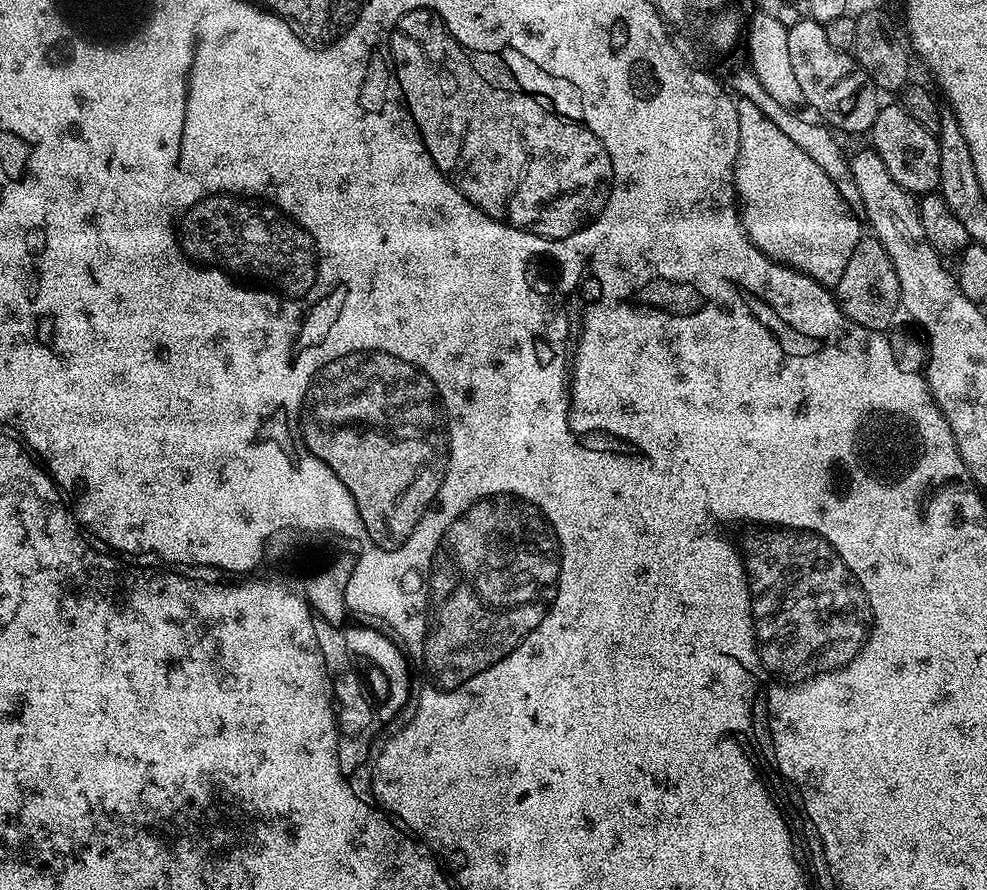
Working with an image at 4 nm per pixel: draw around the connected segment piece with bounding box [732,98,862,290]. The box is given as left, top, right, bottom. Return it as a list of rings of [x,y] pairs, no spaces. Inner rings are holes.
[[[737,99],[736,109],[740,145],[732,183],[736,189],[740,222],[748,241],[776,263],[787,264],[795,272],[814,278],[825,288],[835,289],[846,270],[846,262],[850,262],[850,254],[854,254],[854,246],[858,246],[860,241],[861,217],[852,211],[842,194],[838,194],[838,186],[830,182],[830,174],[825,174],[792,139],[782,134],[782,130],[778,130],[778,126],[774,126],[774,122],[754,106],[754,102]]]

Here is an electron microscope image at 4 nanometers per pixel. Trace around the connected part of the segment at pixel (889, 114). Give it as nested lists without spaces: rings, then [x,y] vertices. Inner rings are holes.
[[[885,103],[880,109],[878,118],[874,118],[874,126],[870,133],[871,151],[875,152],[882,162],[886,162],[886,170],[890,170],[890,178],[898,182],[905,190],[913,194],[932,194],[940,186],[940,163],[938,162],[938,139],[927,132],[899,103]]]

